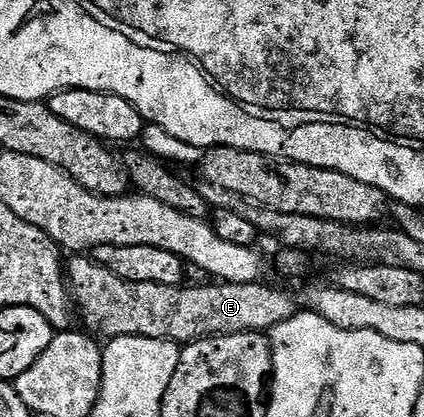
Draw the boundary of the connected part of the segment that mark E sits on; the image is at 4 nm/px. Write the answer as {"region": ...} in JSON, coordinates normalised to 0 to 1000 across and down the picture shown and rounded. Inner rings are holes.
{"region":[[[191,607],[165,621],[172,624],[165,631],[160,624],[158,631],[158,679],[167,691],[170,724],[189,763],[191,755],[200,763],[203,779],[212,784],[208,791],[248,818],[278,813],[292,803],[342,803],[351,813],[401,813],[413,825],[434,827],[472,813],[495,813],[502,803],[552,803],[575,794],[632,799],[649,779],[675,775],[705,746],[705,727],[700,736],[698,722],[677,700],[658,698],[649,688],[630,688],[623,676],[502,674],[491,681],[495,688],[446,688],[448,683],[406,688],[363,679],[321,679],[262,655],[262,645],[233,635],[229,624],[208,609]]]}

